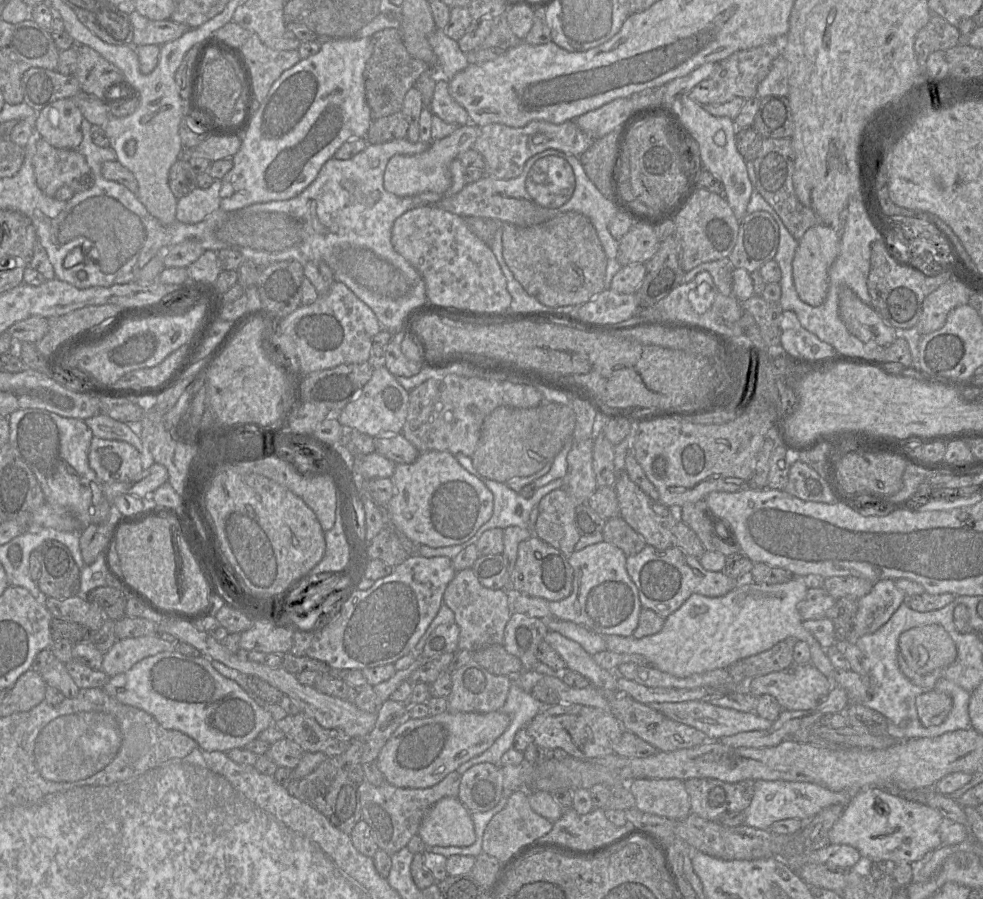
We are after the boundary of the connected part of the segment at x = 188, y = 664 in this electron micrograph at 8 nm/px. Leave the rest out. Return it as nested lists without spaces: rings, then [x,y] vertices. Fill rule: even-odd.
[[[164,651],[161,653],[158,653],[154,656],[150,656],[147,658],[142,659],[138,663],[136,663],[132,668],[130,668],[128,671],[112,676],[109,680],[109,682],[102,687],[108,695],[115,698],[119,702],[123,704],[127,704],[136,708],[139,708],[141,710],[144,710],[145,712],[152,715],[159,724],[161,724],[164,728],[169,730],[176,730],[179,731],[190,738],[192,738],[194,741],[197,742],[197,744],[202,748],[203,750],[207,752],[223,752],[228,753],[229,751],[233,749],[244,749],[244,747],[249,744],[250,742],[254,741],[258,738],[259,734],[273,725],[273,717],[265,710],[263,707],[258,705],[255,700],[249,695],[249,693],[244,690],[239,684],[237,684],[235,681],[228,679],[221,675],[210,663],[209,659],[203,655],[201,656],[187,656],[182,653],[179,653],[177,651]]]

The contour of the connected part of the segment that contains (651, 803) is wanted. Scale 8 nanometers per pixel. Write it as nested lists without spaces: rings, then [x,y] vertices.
[[[638,778],[628,783],[637,808],[671,820],[682,820],[690,813],[690,797],[684,781],[676,778],[646,779]]]

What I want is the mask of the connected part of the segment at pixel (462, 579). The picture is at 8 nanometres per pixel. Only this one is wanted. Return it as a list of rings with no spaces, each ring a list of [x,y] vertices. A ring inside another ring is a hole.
[[[472,568],[456,573],[444,592],[443,602],[453,611],[455,622],[460,628],[459,649],[473,653],[483,647],[503,645],[505,629],[512,615],[512,595],[505,589],[493,590],[483,586]]]

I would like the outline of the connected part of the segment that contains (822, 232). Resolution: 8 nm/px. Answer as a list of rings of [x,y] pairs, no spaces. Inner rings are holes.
[[[818,224],[806,230],[798,240],[792,261],[792,277],[799,298],[806,304],[817,307],[826,299],[829,287],[829,269],[839,253],[839,231]]]

